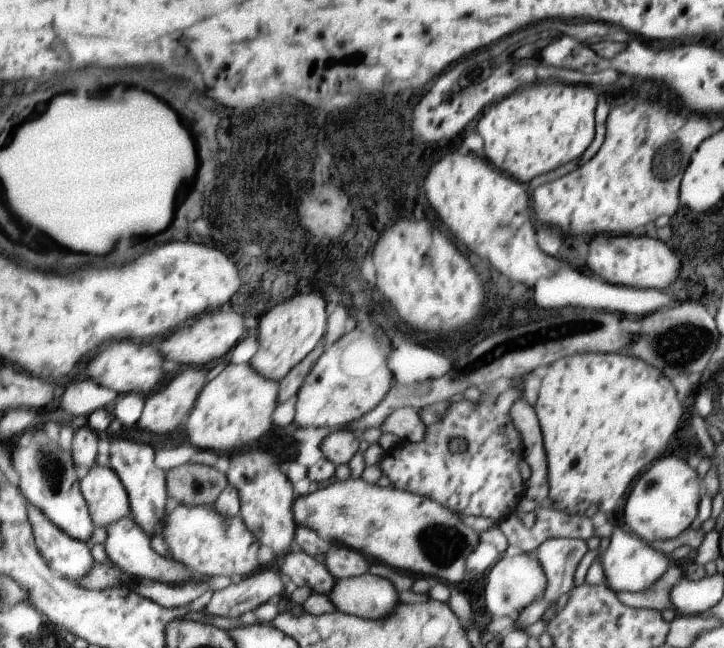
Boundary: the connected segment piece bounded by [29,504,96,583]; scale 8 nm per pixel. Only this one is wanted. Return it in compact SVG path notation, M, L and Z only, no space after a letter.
M29 504L29 520L33 525L37 546L56 574L74 583L81 582L91 574L96 561L93 560L89 543L69 536L33 504Z

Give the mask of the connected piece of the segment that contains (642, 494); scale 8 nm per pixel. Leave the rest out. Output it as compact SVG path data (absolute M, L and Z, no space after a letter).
M661 458L657 466L649 466L649 470L645 470L641 478L637 478L637 486L633 486L629 498L625 498L623 522L633 534L637 534L641 540L647 540L647 543L653 540L671 540L693 522L697 502L697 474L679 458Z

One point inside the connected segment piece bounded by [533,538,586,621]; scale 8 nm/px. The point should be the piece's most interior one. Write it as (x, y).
(558, 557)

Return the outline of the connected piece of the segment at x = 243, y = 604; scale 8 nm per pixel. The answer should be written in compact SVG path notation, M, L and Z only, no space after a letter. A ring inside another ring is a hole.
M261 570L253 576L243 577L237 584L229 584L226 588L217 590L204 608L209 616L225 616L231 620L239 620L253 615L261 604L273 596L283 593L279 571Z

